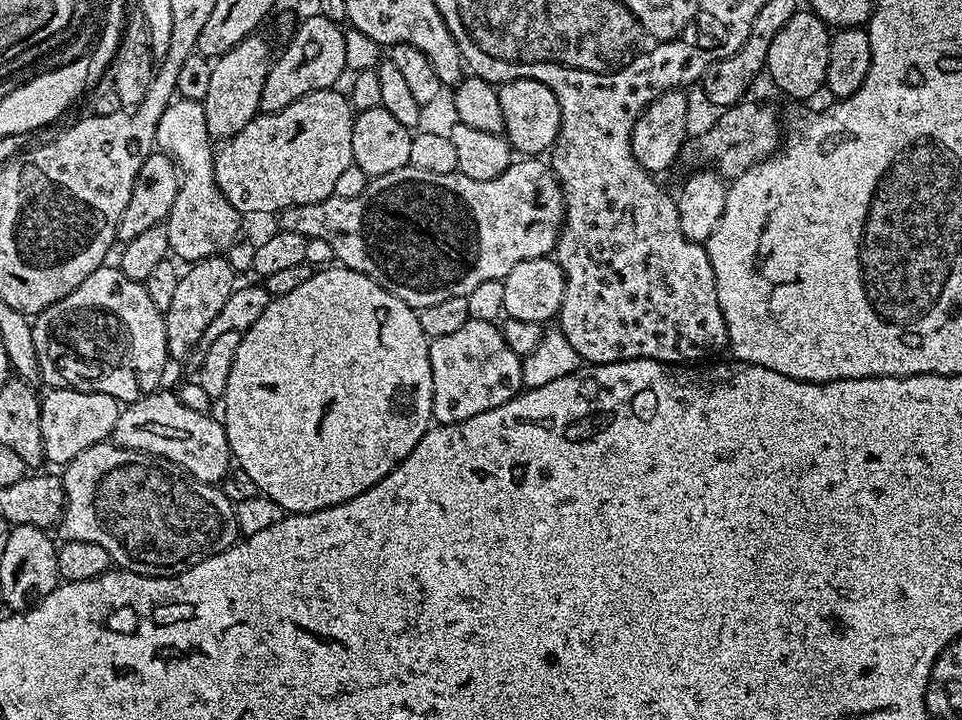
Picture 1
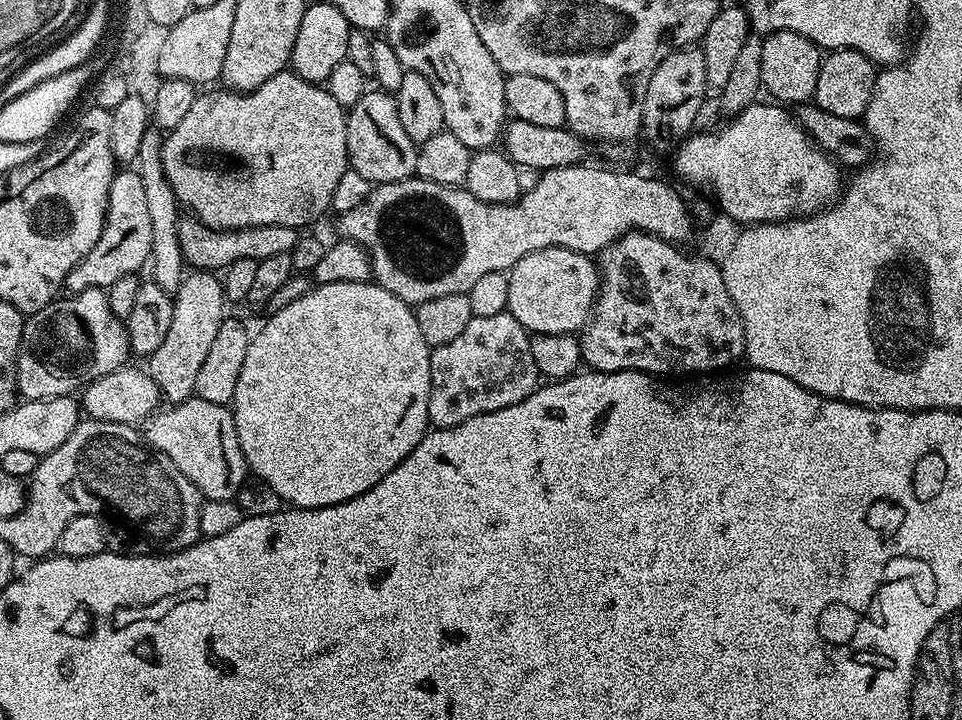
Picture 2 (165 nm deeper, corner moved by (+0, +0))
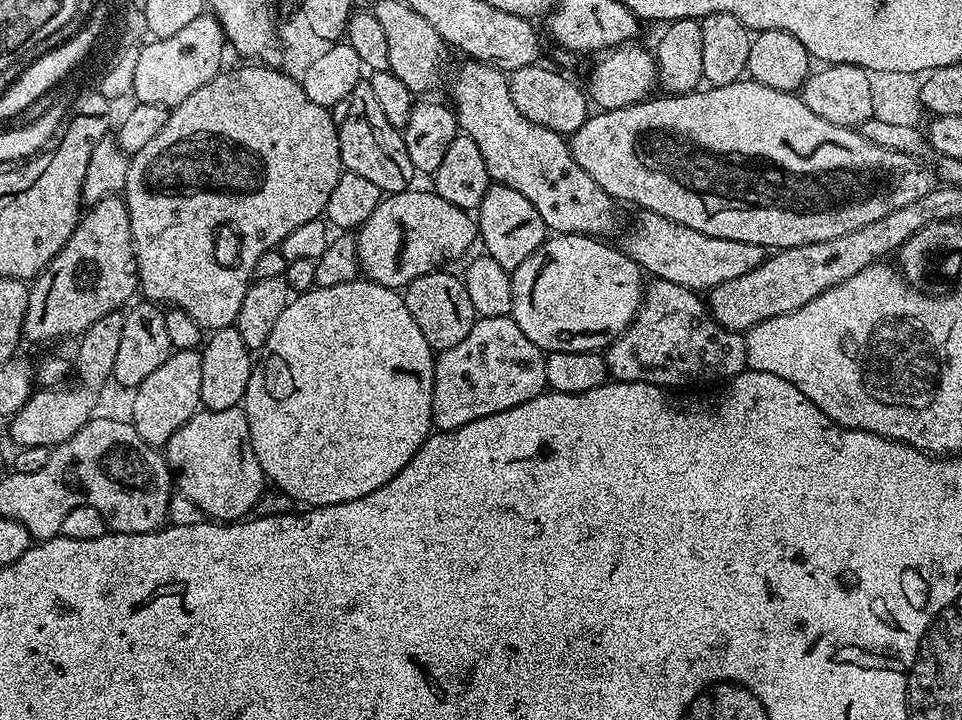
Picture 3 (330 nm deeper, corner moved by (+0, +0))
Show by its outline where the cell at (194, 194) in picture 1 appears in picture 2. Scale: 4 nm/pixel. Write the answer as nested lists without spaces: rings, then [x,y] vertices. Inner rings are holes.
[[[195,218],[181,219],[177,228],[180,250],[185,265],[196,270],[223,270],[229,268],[238,258],[261,260],[273,254],[286,254],[296,247],[297,229],[290,226],[254,226],[235,230],[217,230],[206,227]]]

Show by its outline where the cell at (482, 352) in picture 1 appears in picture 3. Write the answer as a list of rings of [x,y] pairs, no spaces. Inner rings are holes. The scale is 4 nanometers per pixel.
[[[511,316],[479,317],[470,334],[466,334],[466,338],[458,342],[458,346],[450,346],[450,350],[439,353],[434,363],[436,369],[432,387],[432,422],[441,432],[461,428],[478,418],[486,418],[490,414],[510,410],[522,402],[530,402],[548,388],[544,349],[530,342],[530,338],[522,334],[518,322]]]

